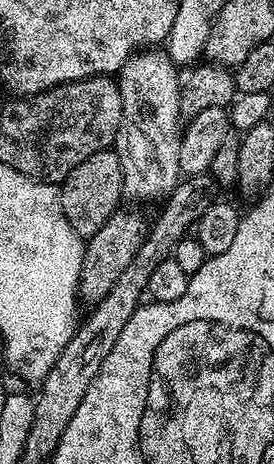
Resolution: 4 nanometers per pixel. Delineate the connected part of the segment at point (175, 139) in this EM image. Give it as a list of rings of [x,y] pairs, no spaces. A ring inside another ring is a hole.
[[[142,49],[123,64],[116,76],[121,91],[123,113],[117,130],[115,150],[123,169],[122,196],[145,205],[152,199],[164,200],[182,178],[179,145],[183,130],[181,84],[178,66],[164,49]]]

